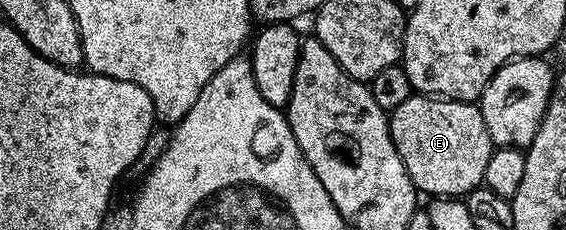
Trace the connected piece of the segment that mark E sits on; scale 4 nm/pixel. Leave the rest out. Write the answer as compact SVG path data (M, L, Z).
M412 94L404 102L400 102L400 106L396 106L394 112L389 113L390 121L390 137L396 146L396 150L400 154L400 158L404 162L404 166L408 170L408 174L412 178L415 189L419 193L425 194L430 198L465 198L475 188L483 187L486 171L488 170L488 158L496 151L496 146L491 142L488 134L488 126L484 126L484 118L482 117L482 109L477 103L467 102L465 100L447 100L445 98L431 98L425 94Z

